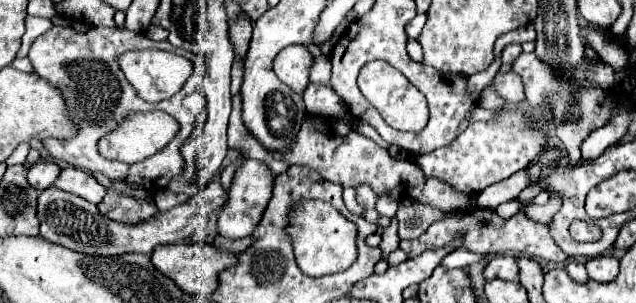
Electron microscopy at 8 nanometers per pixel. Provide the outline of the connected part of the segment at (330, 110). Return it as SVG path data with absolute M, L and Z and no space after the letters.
M309 84L307 90L303 92L303 98L305 98L307 112L315 116L339 118L347 110L343 100L331 88L323 88L317 84Z

